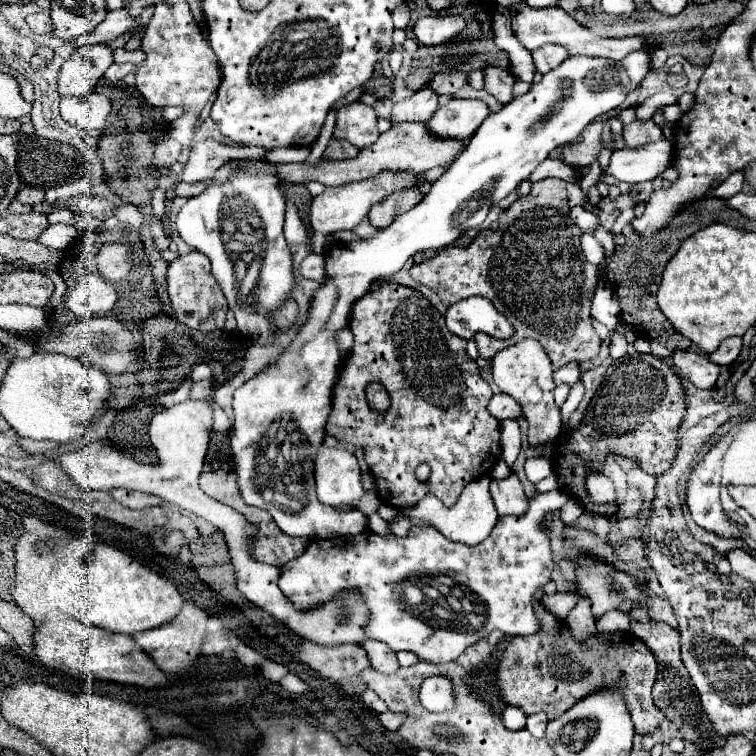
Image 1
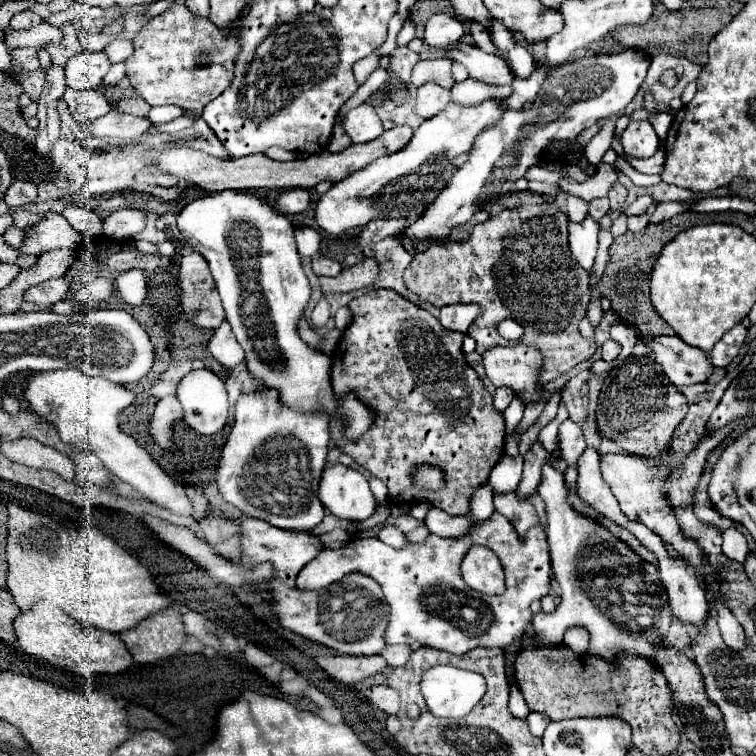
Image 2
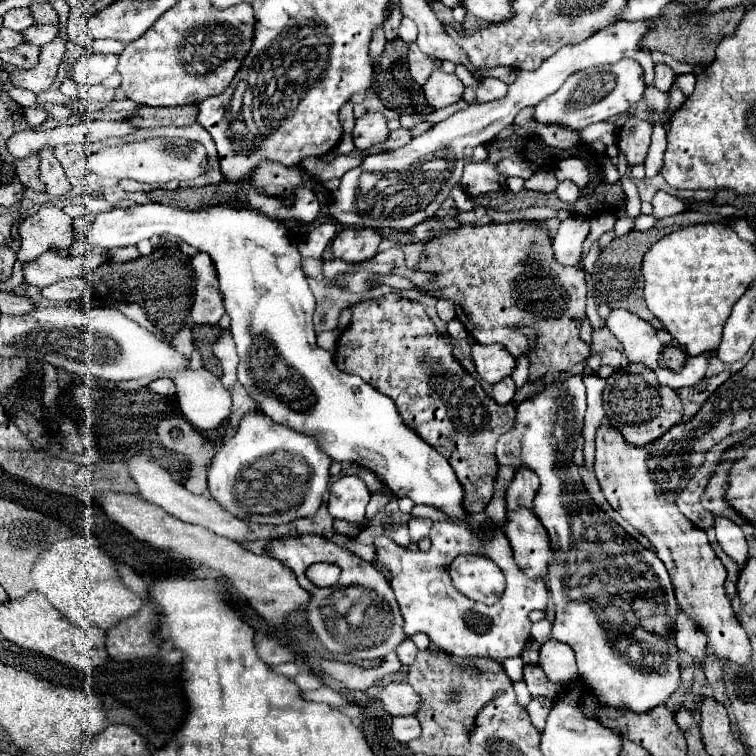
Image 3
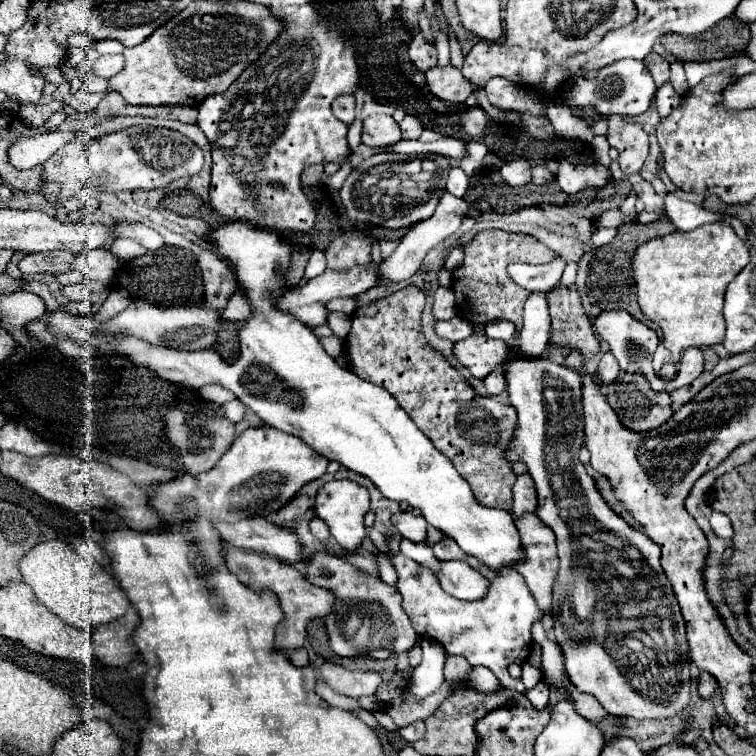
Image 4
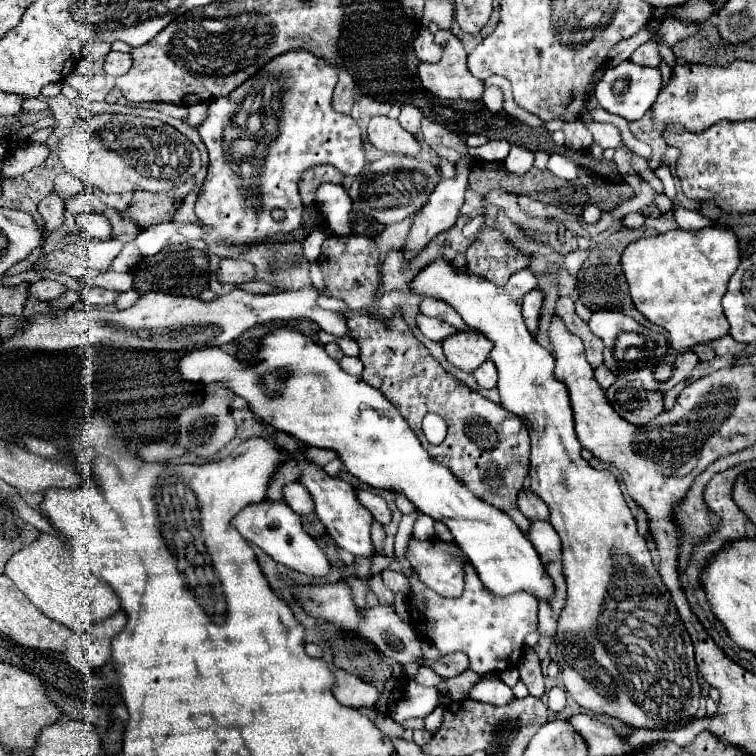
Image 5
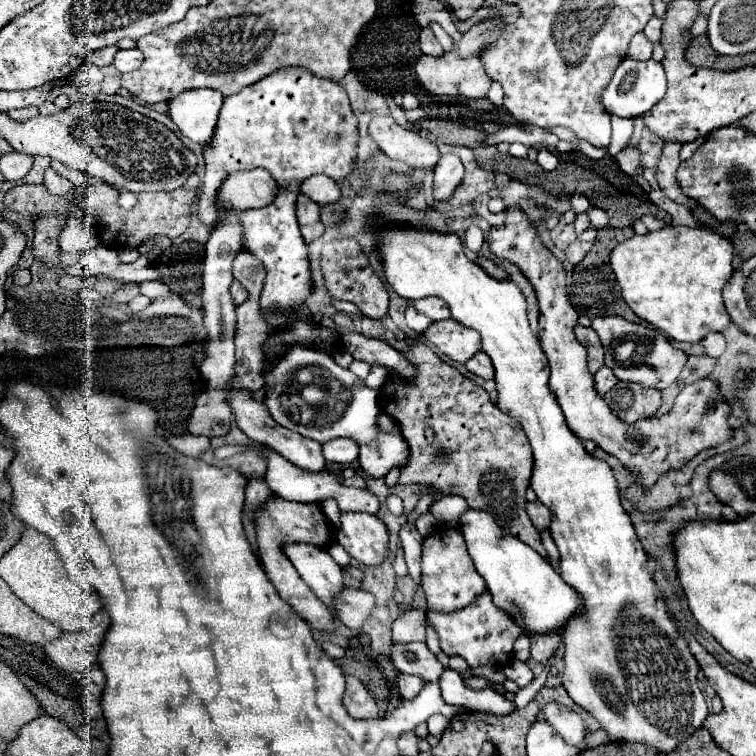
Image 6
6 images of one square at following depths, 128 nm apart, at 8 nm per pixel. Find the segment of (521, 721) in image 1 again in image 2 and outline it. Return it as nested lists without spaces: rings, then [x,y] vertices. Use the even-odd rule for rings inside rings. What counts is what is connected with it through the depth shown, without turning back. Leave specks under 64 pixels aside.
[[[514,686],[514,688],[510,690],[510,714],[512,714],[514,718],[526,718],[526,716],[530,714],[530,710],[528,710],[528,706],[526,706],[526,702],[524,702],[524,696],[522,696],[522,692],[518,690],[518,686]]]

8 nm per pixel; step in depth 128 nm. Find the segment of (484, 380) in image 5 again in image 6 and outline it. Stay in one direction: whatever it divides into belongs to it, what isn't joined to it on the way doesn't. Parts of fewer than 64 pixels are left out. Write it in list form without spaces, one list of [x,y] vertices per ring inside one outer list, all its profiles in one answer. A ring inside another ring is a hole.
[[[480,352],[476,358],[468,360],[466,368],[468,368],[468,372],[472,372],[472,374],[484,378],[484,380],[492,380],[494,378],[494,366],[492,366],[490,358],[484,352]]]

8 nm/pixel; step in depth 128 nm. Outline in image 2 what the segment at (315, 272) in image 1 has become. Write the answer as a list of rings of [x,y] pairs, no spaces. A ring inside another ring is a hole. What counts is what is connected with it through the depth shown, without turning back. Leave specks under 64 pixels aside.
[[[314,254],[312,256],[312,270],[318,274],[318,276],[338,276],[340,274],[340,264],[336,260],[330,260],[322,254]]]

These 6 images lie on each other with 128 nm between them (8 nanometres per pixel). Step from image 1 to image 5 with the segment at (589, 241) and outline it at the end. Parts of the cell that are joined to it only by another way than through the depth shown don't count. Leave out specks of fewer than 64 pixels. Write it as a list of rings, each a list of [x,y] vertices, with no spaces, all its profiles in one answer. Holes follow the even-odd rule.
[[[440,258],[414,278],[412,294],[440,296],[452,308],[456,308],[468,326],[476,328],[494,342],[490,358],[498,368],[498,392],[502,406],[520,416],[530,428],[532,490],[546,502],[550,510],[550,524],[562,540],[562,566],[568,584],[568,598],[558,618],[558,626],[566,628],[562,640],[572,640],[576,646],[580,644],[590,652],[590,656],[560,656],[558,664],[562,666],[566,690],[580,706],[596,714],[614,716],[634,728],[672,730],[688,724],[700,706],[700,686],[696,680],[692,640],[678,616],[666,584],[660,580],[646,540],[636,530],[634,514],[622,498],[616,478],[606,470],[594,470],[580,456],[580,442],[574,432],[574,414],[568,388],[554,376],[554,356],[536,344],[522,318],[522,298],[536,286],[538,276],[528,268],[514,272],[504,288],[496,288],[492,282],[470,276],[466,270],[456,270],[450,262]],[[602,616],[610,618],[604,620]],[[598,622],[608,624],[600,628]]]

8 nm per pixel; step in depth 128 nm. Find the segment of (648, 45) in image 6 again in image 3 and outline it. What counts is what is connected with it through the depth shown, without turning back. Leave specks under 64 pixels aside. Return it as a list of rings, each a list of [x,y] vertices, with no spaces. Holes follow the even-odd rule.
[[[656,64],[656,80],[654,80],[654,86],[656,86],[658,90],[668,92],[670,86],[672,86],[672,82],[674,82],[674,78],[676,78],[676,74],[672,72],[670,66],[666,66],[666,64]]]

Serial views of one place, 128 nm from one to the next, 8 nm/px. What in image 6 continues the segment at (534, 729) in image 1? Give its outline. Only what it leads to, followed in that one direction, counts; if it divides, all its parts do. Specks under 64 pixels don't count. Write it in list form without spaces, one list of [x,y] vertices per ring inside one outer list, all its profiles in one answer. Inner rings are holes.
[[[520,660],[508,662],[502,670],[504,670],[506,678],[514,680],[518,686],[528,686],[534,680],[534,672],[530,670],[530,666],[526,662],[520,662]]]

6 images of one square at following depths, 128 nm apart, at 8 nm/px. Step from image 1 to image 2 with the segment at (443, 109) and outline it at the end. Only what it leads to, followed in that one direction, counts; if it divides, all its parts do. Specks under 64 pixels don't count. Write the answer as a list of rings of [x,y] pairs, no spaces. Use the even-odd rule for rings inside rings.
[[[538,68],[528,80],[514,78],[514,94],[506,100],[506,106],[500,106],[494,100],[484,100],[472,106],[450,102],[448,108],[420,124],[410,144],[402,152],[374,160],[360,172],[336,182],[326,194],[322,194],[314,210],[318,226],[328,234],[338,236],[350,228],[362,228],[376,216],[408,216],[408,220],[420,216],[420,212],[424,212],[424,204],[428,204],[428,200],[432,200],[432,196],[436,196],[436,192],[440,192],[440,188],[444,188],[444,184],[448,184],[452,178],[450,174],[456,168],[450,164],[450,160],[462,152],[468,152],[480,130],[496,122],[504,110],[524,108],[526,102],[532,104],[546,76],[548,68]]]

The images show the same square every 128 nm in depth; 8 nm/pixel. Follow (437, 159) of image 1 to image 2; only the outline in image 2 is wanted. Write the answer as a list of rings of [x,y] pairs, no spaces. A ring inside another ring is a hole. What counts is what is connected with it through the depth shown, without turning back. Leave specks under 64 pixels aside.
[[[394,126],[390,130],[384,130],[382,136],[378,136],[372,142],[366,144],[352,144],[344,152],[328,152],[322,150],[318,154],[310,154],[306,160],[292,160],[292,162],[278,162],[268,158],[266,154],[250,154],[244,158],[216,158],[200,150],[192,150],[188,146],[170,148],[162,154],[156,154],[156,162],[162,170],[186,178],[198,188],[206,192],[222,192],[222,190],[258,190],[258,188],[314,188],[318,182],[340,182],[352,172],[368,166],[380,156],[390,156],[394,152],[400,152],[412,138],[414,130],[410,126]]]

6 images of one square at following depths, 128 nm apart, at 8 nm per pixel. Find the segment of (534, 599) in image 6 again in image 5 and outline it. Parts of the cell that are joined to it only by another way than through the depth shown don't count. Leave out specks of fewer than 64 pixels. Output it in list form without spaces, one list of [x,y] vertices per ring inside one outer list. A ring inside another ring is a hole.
[[[280,328],[264,334],[260,340],[262,344],[258,354],[254,356],[254,362],[238,362],[234,356],[226,354],[220,348],[204,348],[184,354],[178,362],[178,372],[188,382],[202,382],[204,386],[216,382],[226,386],[236,396],[246,400],[250,412],[258,420],[270,424],[280,432],[296,436],[302,444],[334,450],[346,470],[368,486],[382,486],[382,490],[404,494],[422,514],[428,514],[436,522],[442,522],[452,532],[456,546],[466,554],[466,558],[474,564],[480,580],[496,596],[508,596],[518,590],[526,590],[536,598],[552,598],[554,584],[540,564],[540,556],[532,548],[530,540],[520,532],[520,528],[510,520],[508,514],[492,508],[490,504],[484,504],[484,500],[480,500],[464,484],[460,484],[460,480],[452,476],[452,472],[444,464],[436,462],[422,448],[418,436],[412,432],[404,416],[390,400],[384,398],[378,388],[372,388],[364,384],[364,380],[346,374],[338,366],[338,362],[326,354],[324,346],[304,336],[296,328]]]

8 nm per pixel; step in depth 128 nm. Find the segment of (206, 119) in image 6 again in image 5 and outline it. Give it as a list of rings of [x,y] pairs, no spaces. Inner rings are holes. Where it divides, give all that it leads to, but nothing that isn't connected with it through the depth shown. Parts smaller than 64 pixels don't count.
[[[206,102],[204,104],[194,104],[194,106],[188,106],[188,124],[192,126],[192,128],[198,128],[200,124],[202,124],[202,120],[204,120],[204,112],[206,112]]]

